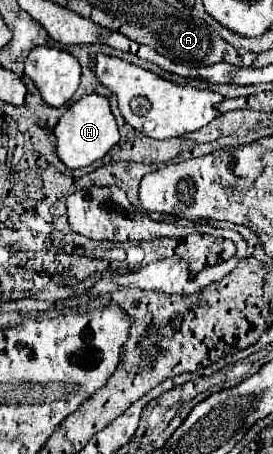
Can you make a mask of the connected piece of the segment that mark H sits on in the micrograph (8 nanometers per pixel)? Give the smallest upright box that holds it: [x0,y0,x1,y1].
[55,94,119,168]

